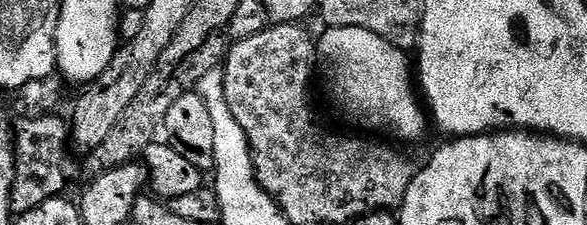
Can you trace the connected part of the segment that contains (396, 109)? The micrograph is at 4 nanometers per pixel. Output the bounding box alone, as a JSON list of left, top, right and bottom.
[317,27,429,139]

